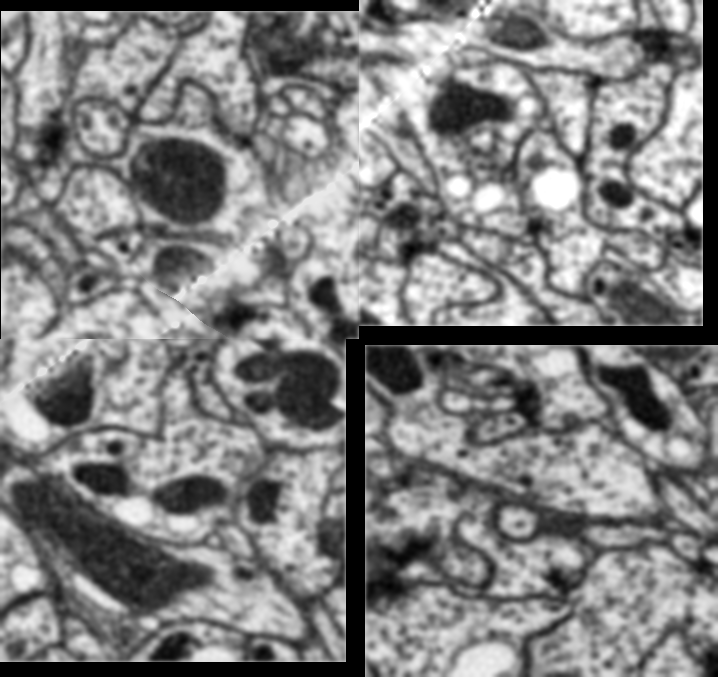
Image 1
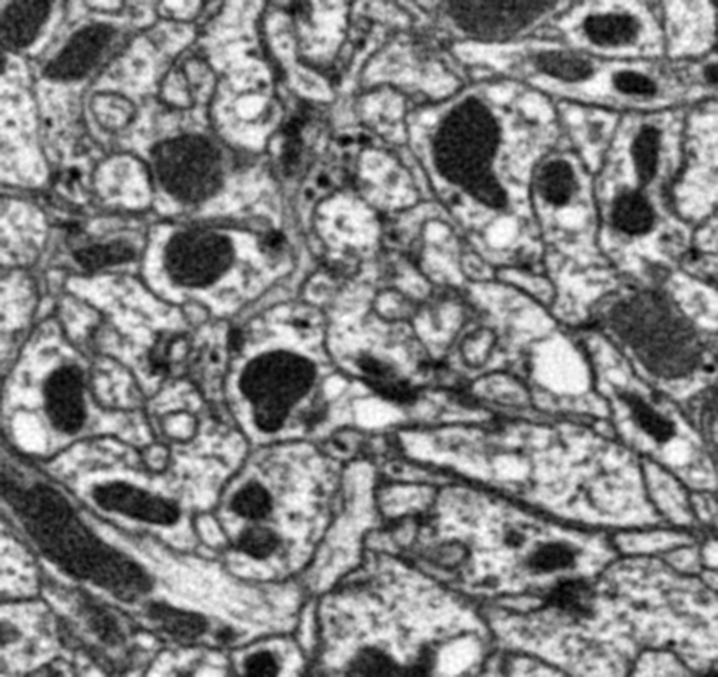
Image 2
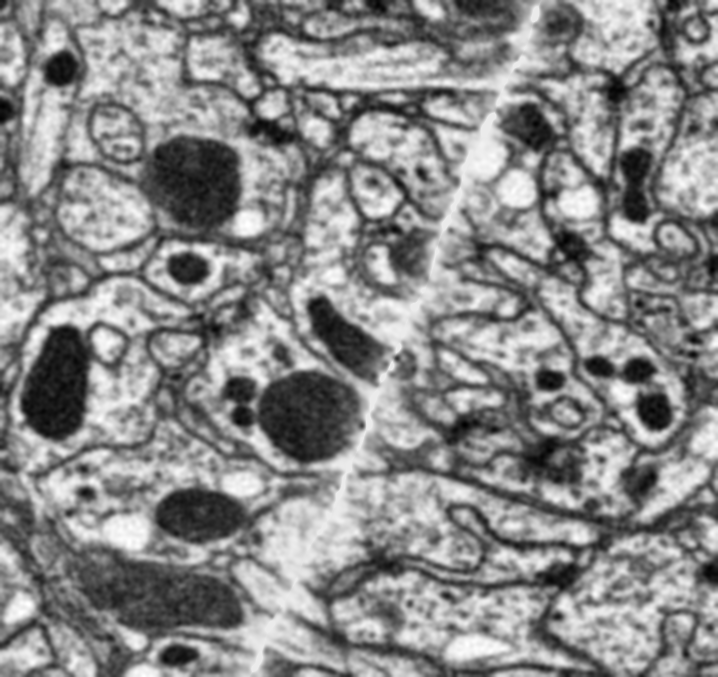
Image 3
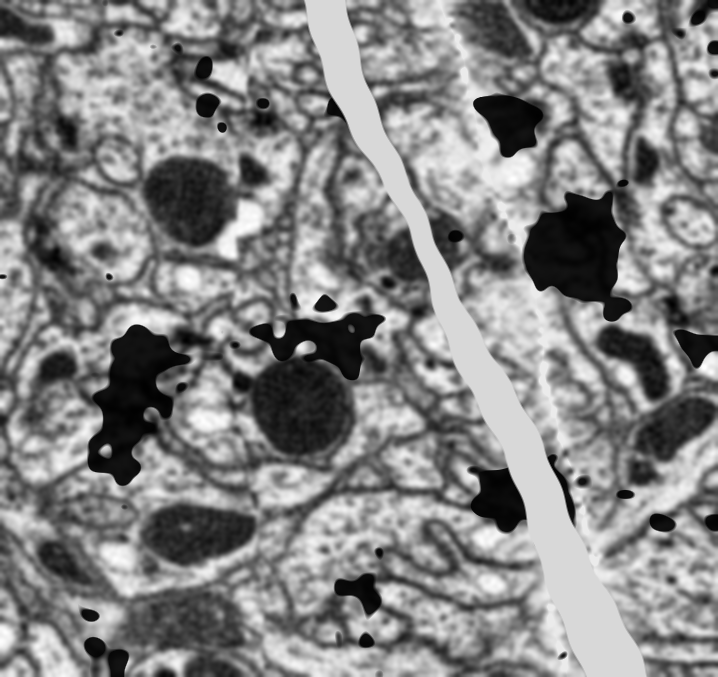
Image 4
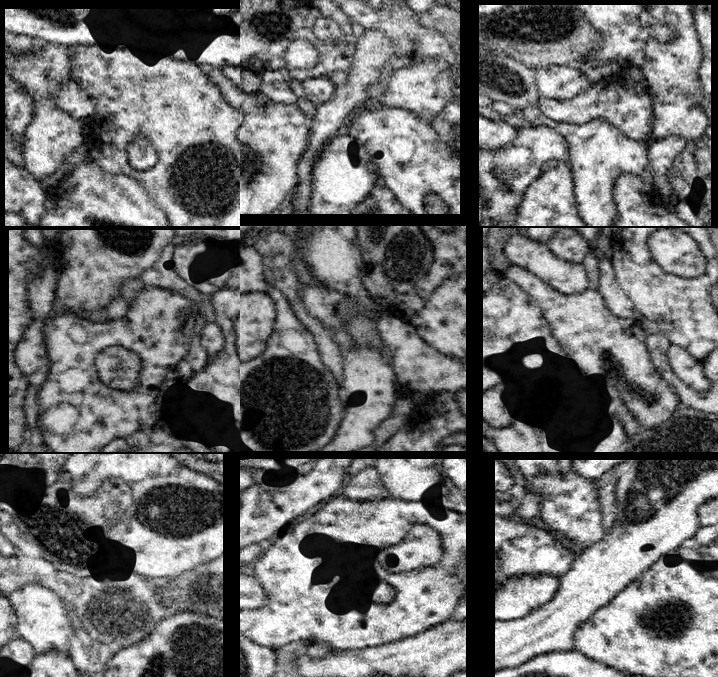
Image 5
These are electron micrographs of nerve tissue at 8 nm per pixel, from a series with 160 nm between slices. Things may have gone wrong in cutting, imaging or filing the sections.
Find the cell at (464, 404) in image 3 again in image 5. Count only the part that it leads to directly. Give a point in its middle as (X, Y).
(497, 406)

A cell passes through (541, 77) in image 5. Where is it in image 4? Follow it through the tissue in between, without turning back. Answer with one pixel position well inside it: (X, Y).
(608, 106)

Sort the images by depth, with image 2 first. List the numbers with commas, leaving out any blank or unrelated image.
2, 1, 3, 4, 5

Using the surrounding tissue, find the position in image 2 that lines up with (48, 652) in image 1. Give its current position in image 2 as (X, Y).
(47, 665)

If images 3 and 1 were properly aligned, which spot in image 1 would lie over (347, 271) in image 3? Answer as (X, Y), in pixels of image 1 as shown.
(348, 263)

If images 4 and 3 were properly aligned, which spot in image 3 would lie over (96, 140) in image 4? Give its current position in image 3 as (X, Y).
(104, 121)

